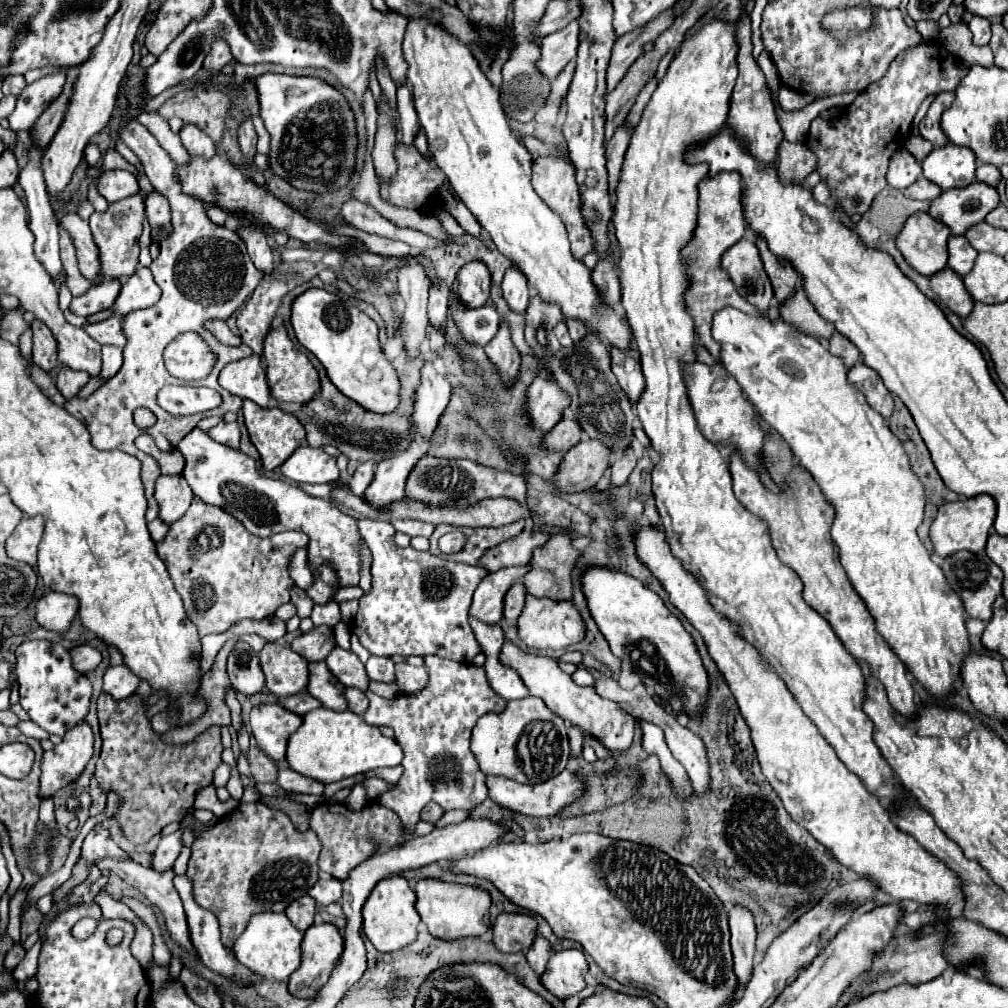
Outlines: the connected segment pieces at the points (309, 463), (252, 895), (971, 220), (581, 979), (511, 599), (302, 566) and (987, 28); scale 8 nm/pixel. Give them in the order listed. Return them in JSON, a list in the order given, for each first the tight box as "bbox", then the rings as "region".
[{"bbox":[281,444,339,484],"region":[[[301,444],[281,466],[285,478],[293,482],[307,484],[327,484],[339,478],[339,470],[335,466],[335,458],[329,456],[323,448],[311,448]]]},{"bbox":[187,802,321,946],"region":[[[263,802],[239,804],[231,814],[219,818],[217,824],[215,824],[209,832],[203,832],[203,834],[193,842],[193,846],[191,846],[191,860],[189,860],[189,868],[187,868],[187,878],[193,882],[193,898],[195,898],[195,902],[197,902],[201,908],[211,910],[211,912],[217,916],[219,926],[221,926],[221,940],[223,940],[223,944],[225,944],[225,946],[233,946],[235,938],[245,930],[245,926],[247,926],[247,922],[249,922],[249,918],[251,918],[253,914],[257,914],[257,912],[269,912],[269,910],[271,910],[271,912],[283,912],[283,910],[289,906],[289,902],[293,902],[293,900],[297,900],[297,898],[301,898],[301,896],[305,896],[305,894],[309,892],[309,888],[311,888],[311,886],[317,882],[317,878],[319,878],[319,868],[317,868],[317,856],[319,856],[319,852],[321,852],[321,846],[319,846],[317,834],[315,834],[313,830],[297,832],[295,826],[293,826],[293,822],[289,820],[289,816],[287,816],[285,812],[273,810],[273,808],[265,806]]]},{"bbox":[929,182,999,236],"region":[[[973,182],[971,186],[947,190],[931,200],[929,214],[949,226],[953,236],[961,236],[969,226],[983,222],[997,204],[999,196],[993,186]]]},{"bbox":[541,950,587,1000],"region":[[[559,950],[551,956],[547,970],[541,976],[541,984],[559,1000],[565,1000],[567,996],[585,988],[585,974],[587,960],[581,950]]]},{"bbox":[503,582,525,624],"region":[[[517,582],[515,586],[511,586],[511,590],[507,590],[505,594],[505,606],[503,606],[503,616],[509,624],[515,624],[521,610],[525,604],[525,588],[521,582]]]},{"bbox":[289,546,311,588],"region":[[[303,546],[303,550],[295,550],[291,562],[289,562],[289,574],[291,580],[297,582],[299,588],[309,588],[311,586],[311,568],[307,566],[307,548]]]},{"bbox":[967,16,991,46],"region":[[[973,16],[967,26],[969,26],[969,30],[973,32],[973,44],[975,44],[975,46],[985,46],[985,44],[989,44],[989,40],[991,40],[991,20]]]}]

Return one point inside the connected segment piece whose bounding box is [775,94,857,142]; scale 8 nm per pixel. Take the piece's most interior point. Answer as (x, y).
(794, 124)

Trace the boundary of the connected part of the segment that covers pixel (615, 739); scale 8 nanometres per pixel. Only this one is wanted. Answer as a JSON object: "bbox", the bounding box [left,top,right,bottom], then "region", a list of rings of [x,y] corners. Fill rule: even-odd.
{"bbox":[499,640,635,750],"region":[[[505,640],[505,646],[501,650],[499,660],[505,666],[511,666],[513,670],[517,670],[517,674],[521,676],[521,680],[529,688],[531,696],[543,698],[555,716],[567,720],[583,736],[591,736],[591,738],[599,740],[607,750],[627,750],[631,746],[633,734],[635,734],[635,720],[631,720],[631,716],[625,710],[621,710],[621,706],[617,702],[605,700],[599,694],[595,694],[595,688],[577,686],[571,680],[571,676],[565,674],[557,666],[557,660],[541,656],[541,654],[527,654],[507,640]]]}

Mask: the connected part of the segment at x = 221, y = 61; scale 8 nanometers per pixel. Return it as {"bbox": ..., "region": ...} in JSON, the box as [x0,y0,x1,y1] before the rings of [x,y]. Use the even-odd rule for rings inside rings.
{"bbox":[203,42,233,76],"region":[[[215,42],[213,48],[211,48],[211,52],[205,56],[203,68],[205,68],[211,76],[217,76],[219,70],[221,70],[225,64],[229,64],[231,60],[233,60],[233,56],[231,56],[227,44],[225,44],[225,42]]]}

